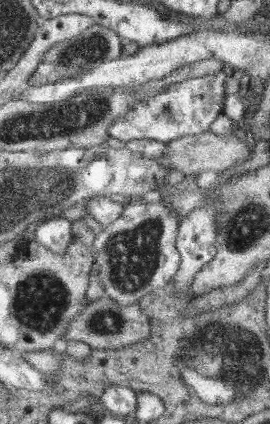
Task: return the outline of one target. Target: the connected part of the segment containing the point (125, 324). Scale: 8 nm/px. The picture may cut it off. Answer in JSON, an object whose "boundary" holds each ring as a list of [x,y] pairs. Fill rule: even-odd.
{"boundary":[[[102,296],[96,301],[90,302],[86,308],[70,325],[64,341],[79,341],[92,344],[92,348],[122,349],[148,339],[152,328],[150,320],[144,315],[143,308],[138,303],[133,305],[121,305],[118,301]]]}

